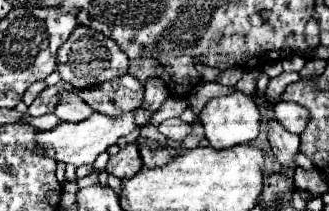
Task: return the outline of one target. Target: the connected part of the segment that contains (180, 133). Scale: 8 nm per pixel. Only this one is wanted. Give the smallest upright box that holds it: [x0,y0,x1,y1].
[159,118,193,142]

